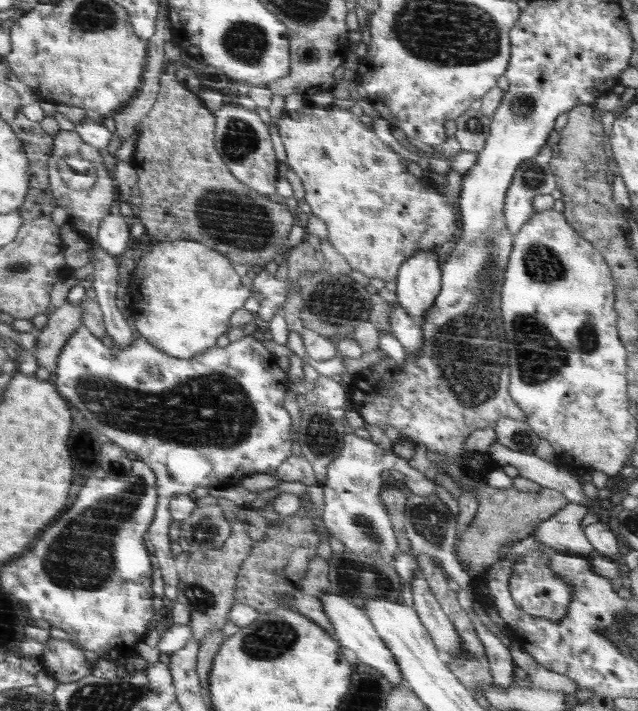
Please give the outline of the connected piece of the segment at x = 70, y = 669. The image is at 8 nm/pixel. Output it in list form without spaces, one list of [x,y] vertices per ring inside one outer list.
[[[51,639],[42,656],[45,672],[59,683],[78,682],[93,672],[94,664],[86,650],[76,648],[68,640]]]

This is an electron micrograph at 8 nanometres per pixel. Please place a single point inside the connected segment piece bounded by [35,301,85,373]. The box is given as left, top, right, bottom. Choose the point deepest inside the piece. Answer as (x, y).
(65, 321)

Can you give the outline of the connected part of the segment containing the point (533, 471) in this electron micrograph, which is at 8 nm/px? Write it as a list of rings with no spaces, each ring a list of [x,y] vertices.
[[[492,443],[487,450],[499,466],[512,465],[518,469],[518,474],[544,488],[560,491],[569,503],[580,504],[586,508],[596,506],[596,501],[591,502],[584,494],[582,485],[578,481],[576,471],[572,472],[564,467],[548,462],[536,454],[528,454],[512,450],[503,444]]]

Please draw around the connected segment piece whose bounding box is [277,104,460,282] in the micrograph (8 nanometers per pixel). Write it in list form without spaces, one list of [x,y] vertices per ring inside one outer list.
[[[308,104],[300,110],[290,111],[284,113],[277,122],[279,126],[279,134],[282,139],[282,144],[288,158],[286,158],[288,167],[291,171],[302,180],[304,186],[303,198],[308,202],[312,209],[313,215],[321,218],[328,230],[327,240],[330,241],[332,246],[346,259],[346,262],[351,266],[353,270],[359,270],[364,273],[368,278],[381,278],[385,282],[395,281],[397,279],[398,271],[408,258],[412,257],[413,254],[422,251],[434,251],[438,250],[442,244],[448,242],[450,237],[458,230],[459,218],[456,218],[456,210],[454,205],[449,202],[449,198],[445,198],[441,192],[438,192],[435,188],[432,188],[432,184],[428,184],[428,181],[416,180],[416,177],[412,174],[408,174],[406,170],[406,162],[404,158],[400,158],[396,152],[392,152],[392,149],[388,148],[388,145],[384,146],[376,136],[374,132],[364,126],[358,116],[356,116],[350,109],[330,106],[317,106]]]

